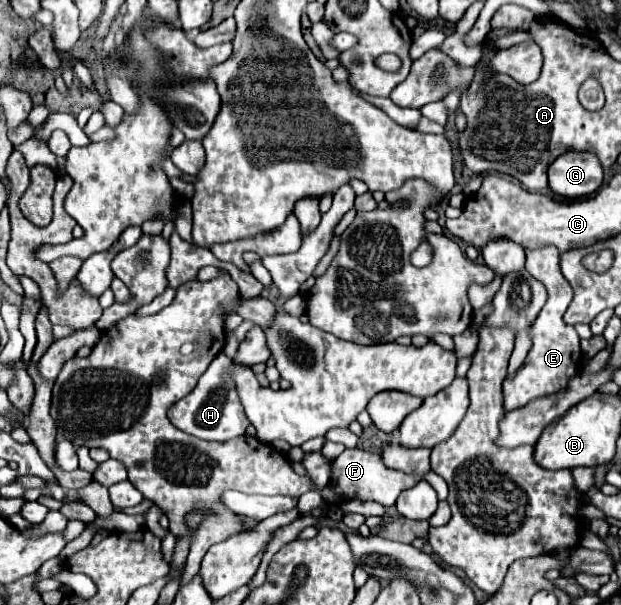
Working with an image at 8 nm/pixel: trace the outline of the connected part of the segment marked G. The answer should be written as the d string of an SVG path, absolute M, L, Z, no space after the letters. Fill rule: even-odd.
M566 152L550 164L550 190L564 198L582 198L602 184L602 166L592 152Z

